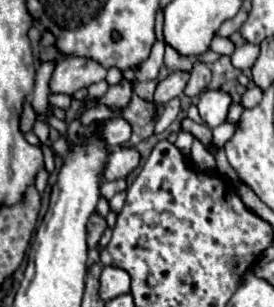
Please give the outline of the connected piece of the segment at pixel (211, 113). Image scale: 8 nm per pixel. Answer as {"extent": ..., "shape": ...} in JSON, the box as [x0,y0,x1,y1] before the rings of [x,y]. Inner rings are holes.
{"extent":[196,90,232,128],"shape":[[[204,90],[196,102],[200,118],[208,128],[216,128],[226,122],[230,104],[232,104],[232,98],[224,90]]]}

